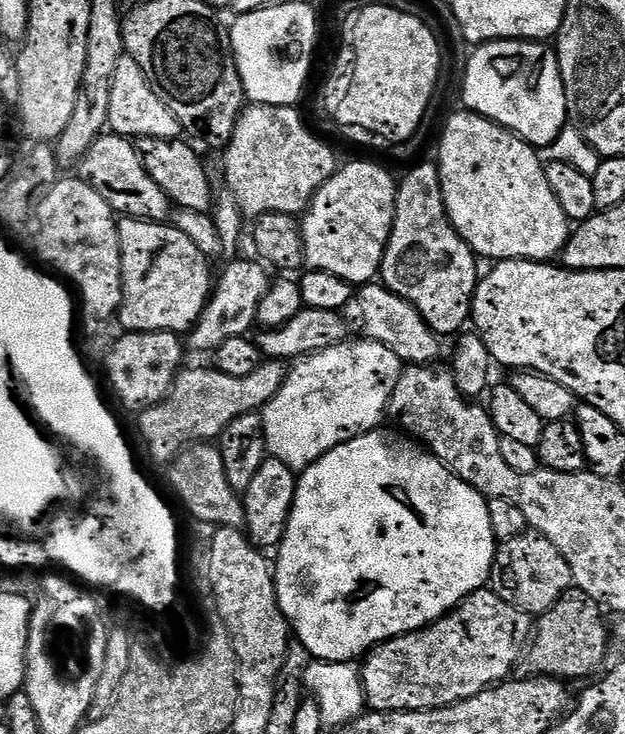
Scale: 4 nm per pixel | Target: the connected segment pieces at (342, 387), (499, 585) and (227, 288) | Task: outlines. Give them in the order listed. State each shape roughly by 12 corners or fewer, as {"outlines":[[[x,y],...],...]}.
{"outlines":[[[352,338],[301,356],[262,409],[303,470],[379,429],[402,361]],[[523,532],[497,547],[490,588],[536,618],[571,587],[558,546]],[[236,260],[187,333],[191,351],[212,354],[248,336],[269,269]]]}

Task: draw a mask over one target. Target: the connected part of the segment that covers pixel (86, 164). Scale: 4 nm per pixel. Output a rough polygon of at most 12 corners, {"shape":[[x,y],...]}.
{"shape":[[99,136],[78,176],[121,217],[164,222],[172,201],[127,136]]}

